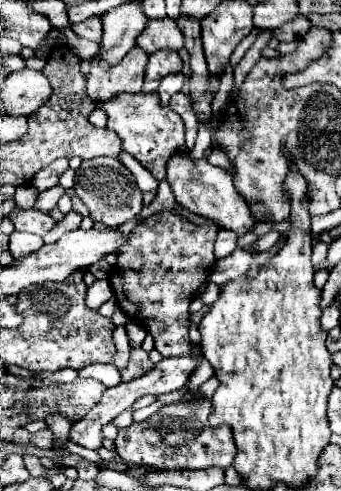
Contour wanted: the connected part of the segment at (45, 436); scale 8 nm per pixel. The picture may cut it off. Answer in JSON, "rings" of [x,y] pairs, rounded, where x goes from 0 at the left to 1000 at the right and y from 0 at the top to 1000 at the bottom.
{"rings":[[[129,874],[129,878],[94,882],[88,902],[106,906],[106,910],[117,910],[117,914],[147,914],[152,910],[152,878],[147,874]]]}

